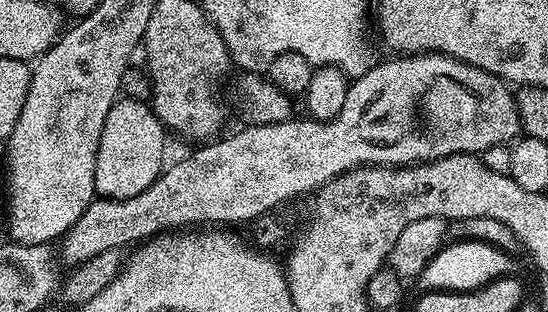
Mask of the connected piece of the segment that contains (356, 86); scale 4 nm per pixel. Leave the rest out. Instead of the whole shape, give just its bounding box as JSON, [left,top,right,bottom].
[61,52,521,263]

